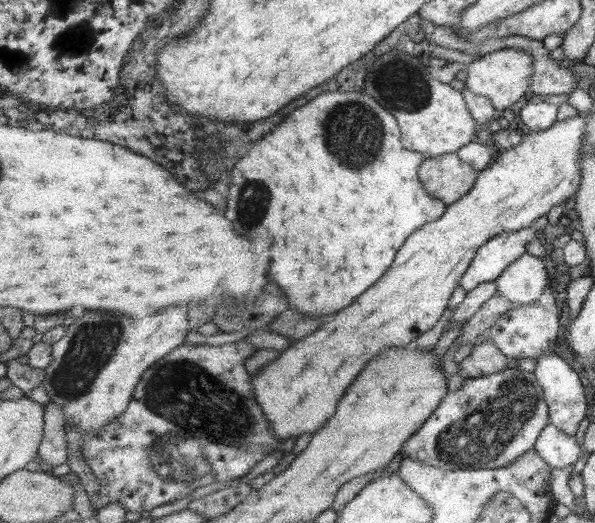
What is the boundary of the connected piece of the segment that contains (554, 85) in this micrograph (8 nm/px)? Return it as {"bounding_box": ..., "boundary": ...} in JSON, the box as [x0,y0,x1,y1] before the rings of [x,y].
{"bounding_box":[467,36,577,96],"boundary":[[[515,36],[494,39],[481,45],[469,42],[467,53],[475,54],[475,56],[485,56],[507,48],[527,51],[533,56],[533,96],[538,94],[539,96],[569,94],[577,87],[574,70],[571,70],[565,62],[553,60],[549,51],[545,49],[543,41]]]}

